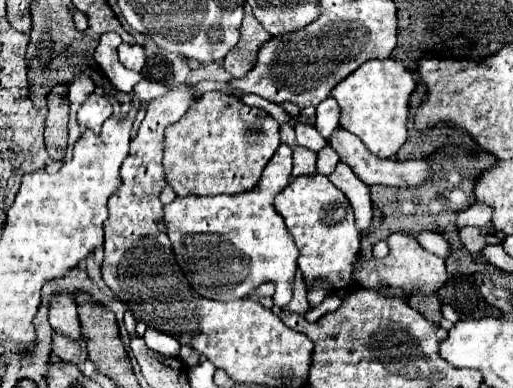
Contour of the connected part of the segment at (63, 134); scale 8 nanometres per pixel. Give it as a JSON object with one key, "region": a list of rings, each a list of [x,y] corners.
{"region":[[[54,86],[48,94],[48,116],[46,116],[46,150],[50,158],[62,160],[68,144],[68,100],[66,86]]]}

